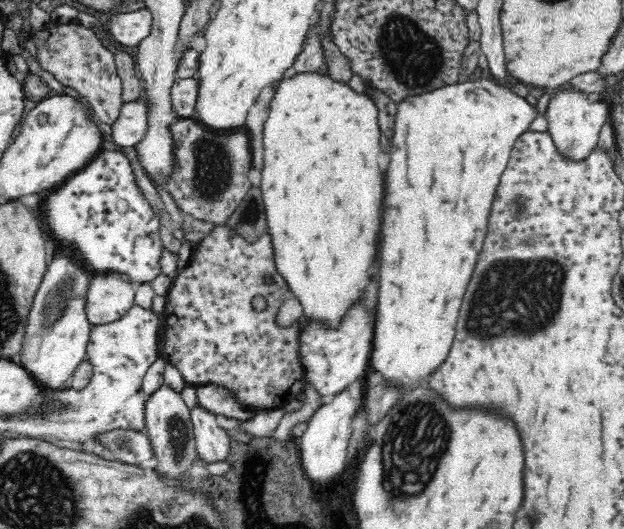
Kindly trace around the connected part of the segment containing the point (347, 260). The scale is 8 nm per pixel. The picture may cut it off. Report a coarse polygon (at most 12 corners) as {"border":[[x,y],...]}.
{"border":[[280,81],[261,190],[304,319],[368,286],[384,172],[376,102]]}

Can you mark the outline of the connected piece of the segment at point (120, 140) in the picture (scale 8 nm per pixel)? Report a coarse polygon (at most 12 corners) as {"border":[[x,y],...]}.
{"border":[[146,90],[123,104],[112,140],[136,147],[148,134]]}

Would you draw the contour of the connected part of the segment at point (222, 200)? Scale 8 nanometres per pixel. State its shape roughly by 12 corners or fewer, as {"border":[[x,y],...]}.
{"border":[[178,117],[162,186],[227,223],[252,188],[250,136]]}

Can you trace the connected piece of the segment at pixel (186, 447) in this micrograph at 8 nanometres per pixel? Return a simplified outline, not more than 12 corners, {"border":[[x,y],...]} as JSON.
{"border":[[166,381],[147,395],[145,431],[172,480],[197,457],[191,409]]}

